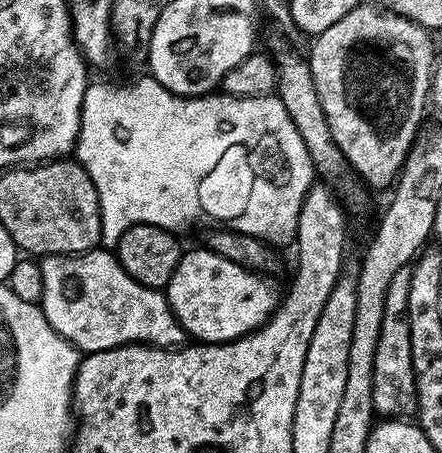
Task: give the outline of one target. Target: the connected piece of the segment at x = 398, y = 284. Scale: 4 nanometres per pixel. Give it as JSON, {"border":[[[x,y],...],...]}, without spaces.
{"border":[[[411,267],[399,270],[389,284],[389,293],[385,293],[385,311],[381,321],[381,331],[377,341],[377,351],[373,357],[373,409],[379,417],[411,417],[418,409],[417,383],[414,381],[412,342],[410,340],[409,317],[409,283]]]}

